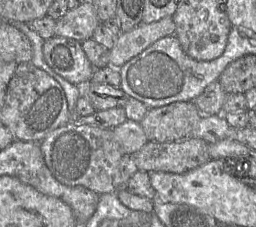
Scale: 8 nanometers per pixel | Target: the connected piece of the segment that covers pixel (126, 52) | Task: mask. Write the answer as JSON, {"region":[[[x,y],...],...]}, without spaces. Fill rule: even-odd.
{"region":[[[170,16],[148,24],[140,23],[128,32],[120,32],[110,49],[109,66],[120,69],[157,40],[174,34],[175,23]]]}

